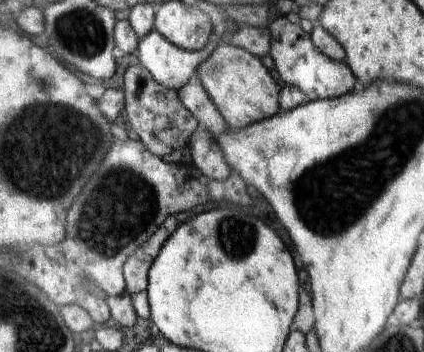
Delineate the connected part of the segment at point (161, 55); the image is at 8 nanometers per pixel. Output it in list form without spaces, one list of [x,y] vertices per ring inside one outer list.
[[[151,30],[143,39],[139,40],[135,58],[147,71],[150,76],[169,89],[177,90],[183,87],[195,75],[196,69],[210,56],[210,53],[219,45],[221,37],[213,35],[207,47],[199,51],[189,51],[173,45],[165,39],[157,30]]]

